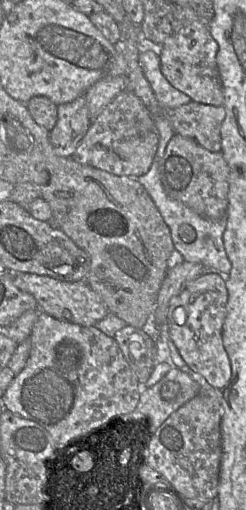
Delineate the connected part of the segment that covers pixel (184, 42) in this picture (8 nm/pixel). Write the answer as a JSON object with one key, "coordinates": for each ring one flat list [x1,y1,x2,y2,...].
{"coordinates":[[192,22,180,27,161,45,161,72,173,87,185,93,192,101,214,106,223,105,223,87,216,62,217,51,218,45,208,26]]}

